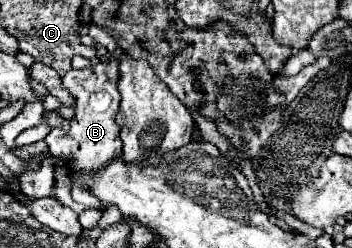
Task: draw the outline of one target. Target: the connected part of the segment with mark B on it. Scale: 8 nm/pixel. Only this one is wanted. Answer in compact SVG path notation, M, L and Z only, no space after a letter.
M118 59L114 61L100 61L96 65L84 67L84 69L72 69L62 77L64 87L76 97L76 117L70 121L70 129L64 135L60 129L52 129L46 135L46 143L52 155L64 157L70 161L70 167L74 169L74 189L72 199L76 203L82 203L86 207L98 207L100 201L88 191L90 177L108 165L122 149L120 143L120 125L116 123L116 113L120 105L120 93L118 93Z

